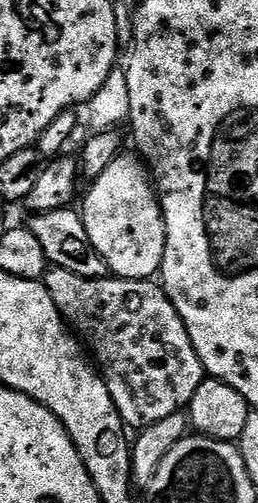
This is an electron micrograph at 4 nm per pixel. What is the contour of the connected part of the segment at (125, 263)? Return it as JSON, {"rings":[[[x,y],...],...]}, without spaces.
{"rings":[[[120,154],[113,162],[109,162],[105,174],[101,174],[101,178],[97,178],[88,187],[91,189],[83,200],[81,215],[85,230],[89,234],[89,242],[118,279],[151,280],[154,272],[156,275],[163,267],[163,247],[165,246],[163,209],[159,207],[159,198],[144,161],[134,155],[133,157],[127,155]]]}

